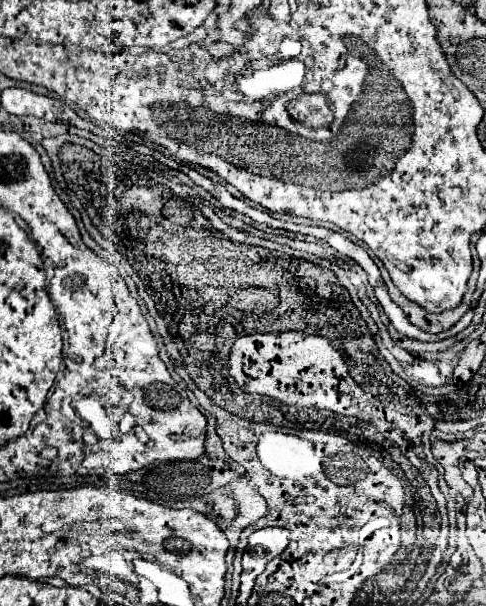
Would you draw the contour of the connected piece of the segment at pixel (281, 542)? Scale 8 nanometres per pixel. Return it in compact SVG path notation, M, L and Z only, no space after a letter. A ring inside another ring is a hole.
M263 528L249 536L247 552L283 552L289 544L289 532L285 528Z

